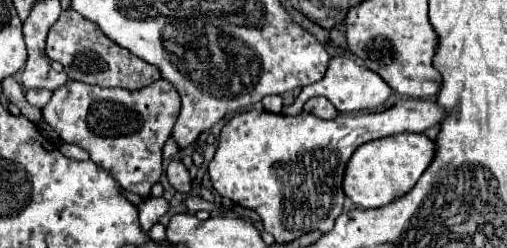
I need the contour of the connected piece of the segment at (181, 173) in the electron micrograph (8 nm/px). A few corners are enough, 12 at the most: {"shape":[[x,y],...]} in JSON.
{"shape":[[181,160],[167,166],[169,184],[177,192],[191,190],[189,172]]}

